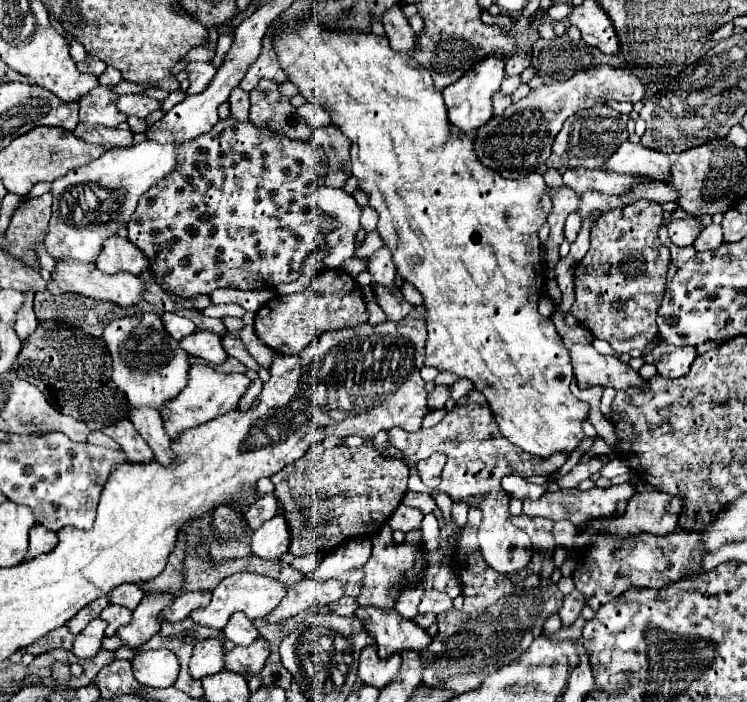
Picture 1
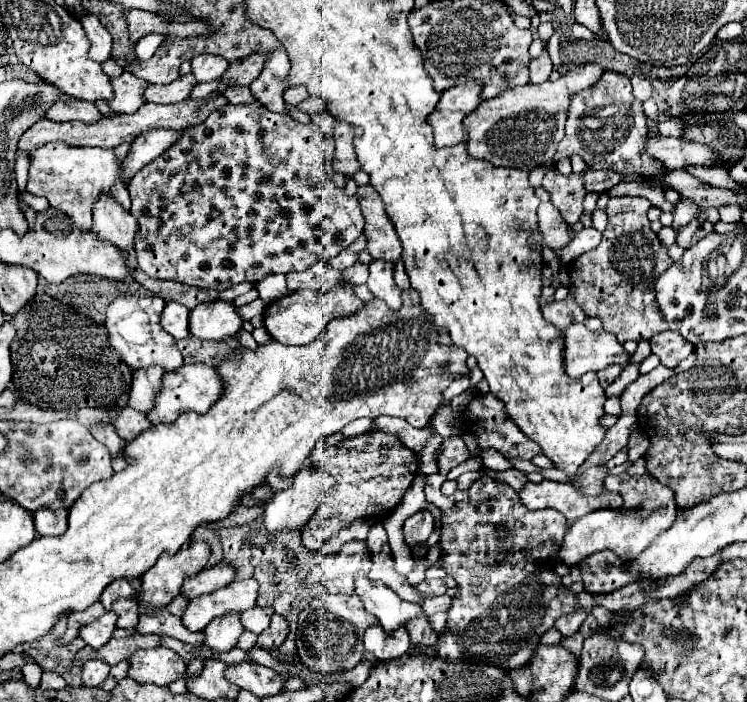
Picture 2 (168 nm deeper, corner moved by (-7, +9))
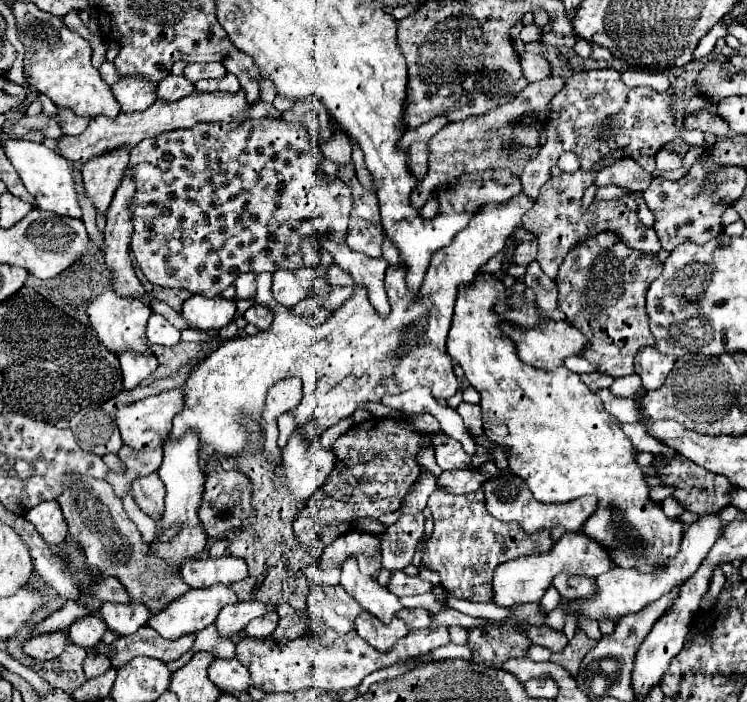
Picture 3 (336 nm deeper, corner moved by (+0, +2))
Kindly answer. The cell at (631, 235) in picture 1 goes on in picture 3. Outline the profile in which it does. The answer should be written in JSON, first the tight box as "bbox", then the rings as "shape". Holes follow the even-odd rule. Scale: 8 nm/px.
{"bbox":[556,232,664,378],"shape":[[[614,232],[590,236],[564,258],[556,276],[558,308],[568,316],[572,326],[586,334],[590,348],[586,346],[582,356],[598,364],[600,372],[616,378],[632,374],[636,352],[654,344],[654,336],[648,328],[644,296],[662,270],[664,266],[656,254],[628,248]],[[590,292],[594,294],[592,300],[588,300]]]}

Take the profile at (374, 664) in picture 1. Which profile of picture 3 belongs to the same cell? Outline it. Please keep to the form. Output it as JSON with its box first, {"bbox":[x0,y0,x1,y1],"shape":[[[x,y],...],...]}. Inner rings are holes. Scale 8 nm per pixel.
{"bbox":[356,610,408,652],"shape":[[[362,610],[360,616],[356,618],[356,632],[378,652],[388,652],[388,648],[392,648],[396,640],[402,640],[408,634],[408,628],[398,618],[394,618],[390,624],[382,624],[378,618]]]}

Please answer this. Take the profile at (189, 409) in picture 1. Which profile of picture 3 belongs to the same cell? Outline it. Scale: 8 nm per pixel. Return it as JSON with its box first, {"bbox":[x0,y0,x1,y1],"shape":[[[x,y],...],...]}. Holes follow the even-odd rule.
{"bbox":[116,388,186,450],"shape":[[[172,388],[172,390],[164,390],[160,394],[148,396],[140,402],[134,402],[130,406],[120,408],[120,412],[116,414],[116,424],[118,424],[118,430],[122,434],[124,444],[128,444],[136,450],[156,450],[156,448],[160,448],[162,442],[166,440],[166,436],[172,430],[174,414],[184,410],[184,402],[186,402],[184,388]]]}

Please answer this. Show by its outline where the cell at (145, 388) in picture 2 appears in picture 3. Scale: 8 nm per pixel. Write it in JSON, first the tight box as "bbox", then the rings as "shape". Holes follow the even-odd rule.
{"bbox":[118,352,158,392],"shape":[[[124,352],[124,354],[118,356],[118,360],[120,360],[122,382],[124,382],[124,390],[126,392],[134,390],[146,376],[150,376],[158,368],[156,358],[150,356],[150,354]]]}

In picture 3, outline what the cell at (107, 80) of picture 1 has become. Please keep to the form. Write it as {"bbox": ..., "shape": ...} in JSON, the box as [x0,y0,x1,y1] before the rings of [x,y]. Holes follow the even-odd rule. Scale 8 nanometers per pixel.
{"bbox":[100,62,118,86],"shape":[[[104,62],[100,66],[100,74],[102,74],[102,80],[106,80],[106,84],[110,84],[110,86],[118,80],[118,72],[116,72],[116,68],[114,68],[112,62]]]}

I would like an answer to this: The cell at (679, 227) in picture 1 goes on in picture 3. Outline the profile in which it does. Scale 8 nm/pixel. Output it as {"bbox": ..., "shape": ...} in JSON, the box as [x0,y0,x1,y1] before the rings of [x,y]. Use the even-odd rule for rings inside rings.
{"bbox":[522,170,662,278],"shape":[[[578,170],[578,172],[572,172],[572,174],[562,172],[560,176],[548,180],[540,188],[540,196],[538,196],[534,208],[524,214],[522,226],[526,230],[538,234],[538,256],[536,256],[536,260],[542,266],[544,274],[550,276],[550,278],[556,276],[560,264],[564,262],[564,256],[568,254],[568,250],[574,242],[578,242],[584,236],[594,236],[602,230],[616,232],[628,246],[642,250],[642,252],[658,254],[658,250],[662,248],[660,238],[656,236],[654,228],[644,226],[640,222],[638,214],[632,212],[624,204],[624,200],[594,200],[588,210],[582,210],[582,202],[580,202],[582,194],[586,192],[588,186],[592,186],[596,174],[598,174],[598,170],[590,170],[590,172]]]}

